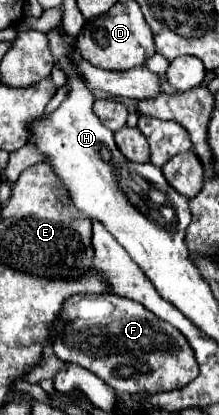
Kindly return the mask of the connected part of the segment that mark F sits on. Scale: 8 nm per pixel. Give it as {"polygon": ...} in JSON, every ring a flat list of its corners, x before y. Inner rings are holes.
{"polygon":[[113,293,103,295,73,295,65,301,63,315,59,319,59,335,53,343,53,351,61,361,77,363,89,371,93,371,99,379,111,385,117,393,161,393,185,387,199,373,199,365,195,361,195,353,187,343,185,335,173,325,165,323,163,337,163,321,145,309,141,303,133,299,125,299]]}

